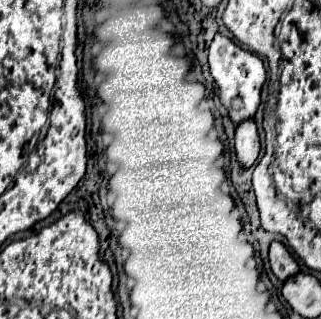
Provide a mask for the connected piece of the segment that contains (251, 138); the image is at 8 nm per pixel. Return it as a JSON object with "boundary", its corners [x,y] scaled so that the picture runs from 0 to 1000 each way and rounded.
{"boundary":[[[757,373],[732,398],[732,473],[757,524],[782,524],[807,486],[807,423],[788,373]]]}

